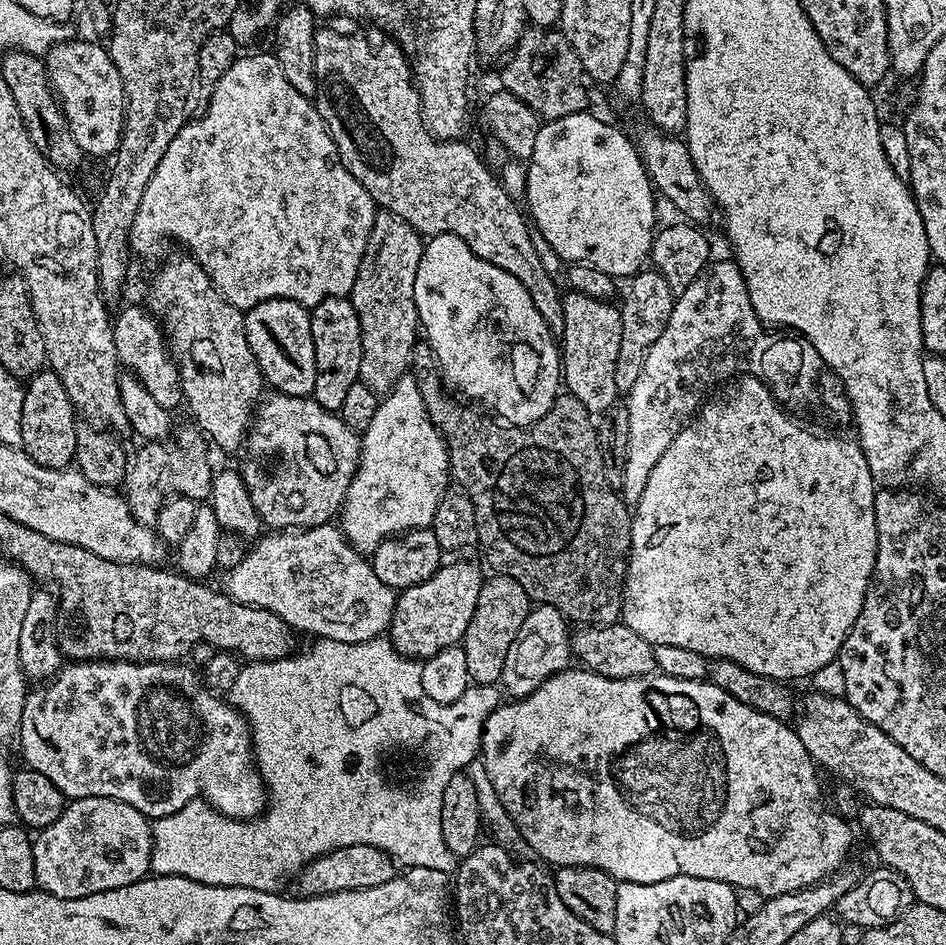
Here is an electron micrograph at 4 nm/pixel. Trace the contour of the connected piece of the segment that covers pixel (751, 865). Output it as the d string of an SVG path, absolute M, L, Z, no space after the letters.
M565 670L552 676L526 697L501 703L488 715L480 739L480 756L484 760L484 772L488 775L486 783L494 786L494 794L498 794L502 806L533 853L537 852L542 859L549 860L552 866L597 868L618 882L653 884L675 876L693 876L726 882L737 890L758 890L758 894L765 898L811 888L841 871L840 863L852 848L852 832L838 813L828 812L824 805L821 773L806 746L802 746L802 738L798 738L795 727L746 706L746 702L738 702L738 698L730 698L726 690L711 682L686 682L659 674L611 680L587 670L572 671Z

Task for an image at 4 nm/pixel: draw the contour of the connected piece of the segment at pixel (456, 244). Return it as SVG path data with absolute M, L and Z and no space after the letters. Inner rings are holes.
M450 234L433 236L425 243L424 253L418 262L418 274L414 278L414 302L423 339L431 346L439 369L447 369L447 377L451 381L487 393L494 400L495 415L517 428L526 428L538 422L550 411L562 388L562 352L557 341L556 344L552 341L555 340L554 333L548 329L542 314L534 310L534 302L530 302L530 294L526 294L526 286L522 286L522 282L518 282L514 274L506 274L506 270L478 258L470 250L470 246L462 242L462 238ZM460 314L472 314L472 322L460 324ZM508 344L512 344L514 354L506 354L504 358L506 362L514 364L504 370L500 370L498 366L498 372L494 374L494 358L500 358L502 350L508 352ZM524 364L526 376L530 376L530 382L526 382L528 386L524 386Z

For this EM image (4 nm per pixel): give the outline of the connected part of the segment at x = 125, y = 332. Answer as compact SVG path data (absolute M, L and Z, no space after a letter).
M124 308L120 313L115 313L112 320L112 333L114 334L114 346L116 347L116 359L124 364L131 375L142 382L150 398L158 402L158 406L169 410L181 407L180 375L176 369L176 362L172 359L172 353L168 350L168 341L164 339L164 330L160 327L155 316L151 312L140 308Z

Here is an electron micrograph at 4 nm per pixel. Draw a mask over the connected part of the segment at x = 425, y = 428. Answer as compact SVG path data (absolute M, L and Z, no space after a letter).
M406 374L381 399L374 422L370 422L368 429L362 433L360 464L356 467L339 513L339 527L357 552L370 554L383 540L399 538L416 528L431 528L438 502L442 502L449 488L448 446L434 422L430 422L430 414L426 414L426 402L422 402L422 394L418 394L418 382L414 382L411 374Z

